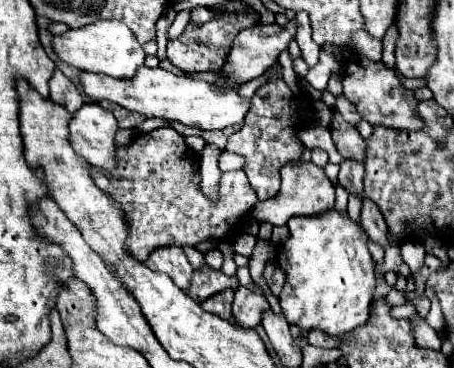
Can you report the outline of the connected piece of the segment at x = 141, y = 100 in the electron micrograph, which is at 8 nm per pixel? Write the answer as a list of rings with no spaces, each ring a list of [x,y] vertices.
[[[138,67],[136,75],[132,79],[114,79],[108,75],[94,75],[94,73],[80,73],[80,83],[84,87],[84,93],[90,97],[90,101],[112,101],[128,111],[136,111],[146,117],[164,117],[178,121],[186,127],[198,127],[198,129],[224,129],[228,125],[242,123],[248,101],[242,101],[238,91],[216,91],[206,81],[194,81],[188,77],[178,77],[174,73],[168,73],[160,67]]]

